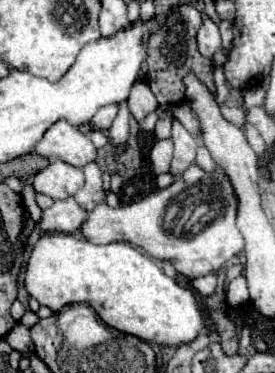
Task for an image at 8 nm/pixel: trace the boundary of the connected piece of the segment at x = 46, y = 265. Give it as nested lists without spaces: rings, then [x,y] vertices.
[[[46,234],[36,242],[32,250],[32,256],[26,268],[24,286],[32,298],[36,298],[42,306],[48,306],[54,312],[74,302],[90,304],[98,312],[102,322],[150,344],[160,344],[160,346],[162,344],[168,344],[168,346],[188,344],[204,328],[204,318],[202,318],[194,292],[178,284],[174,278],[166,276],[164,270],[148,254],[138,252],[128,242],[112,242],[112,244],[100,246],[74,234]]]

